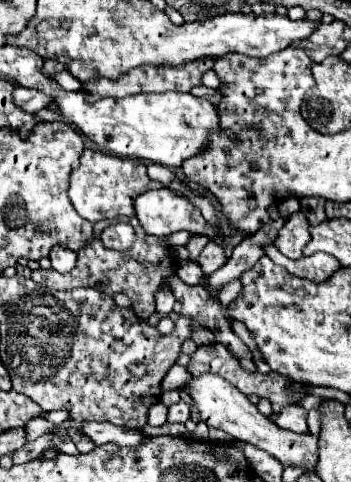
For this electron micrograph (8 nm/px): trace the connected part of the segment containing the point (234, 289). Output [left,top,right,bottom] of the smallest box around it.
[218,280,242,306]

